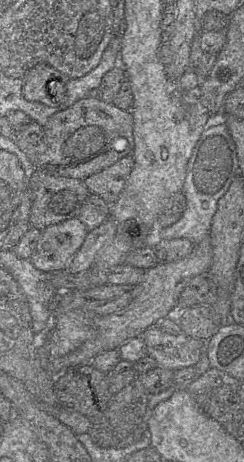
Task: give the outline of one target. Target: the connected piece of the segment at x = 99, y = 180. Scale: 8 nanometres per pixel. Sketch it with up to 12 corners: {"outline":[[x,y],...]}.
{"outline":[[127,155],[84,183],[109,206],[119,198],[134,167]]}

